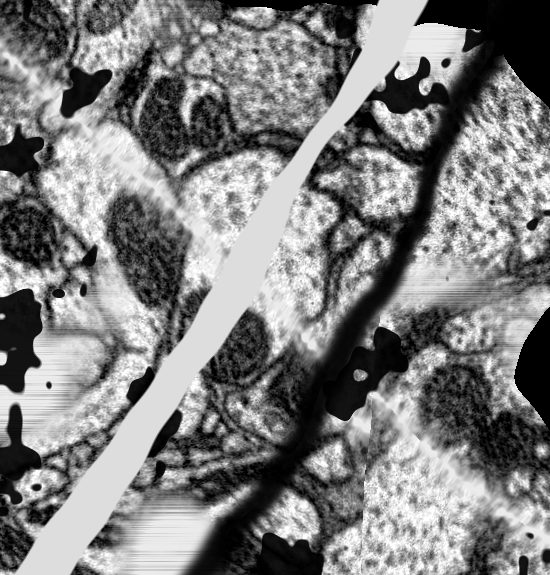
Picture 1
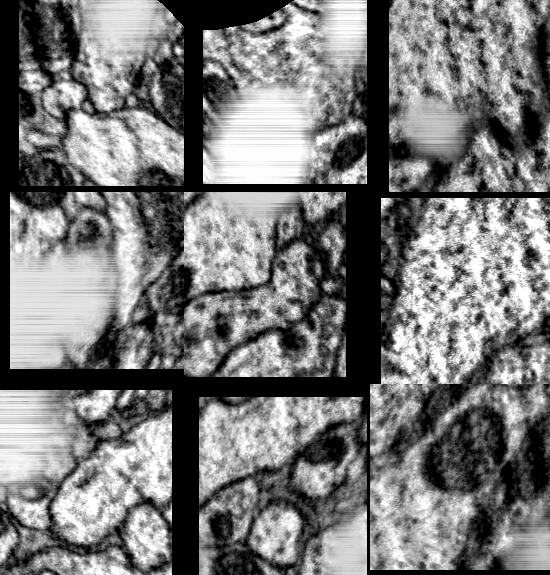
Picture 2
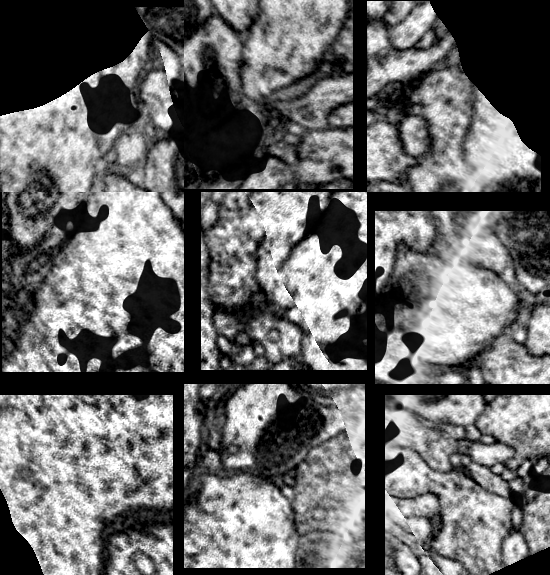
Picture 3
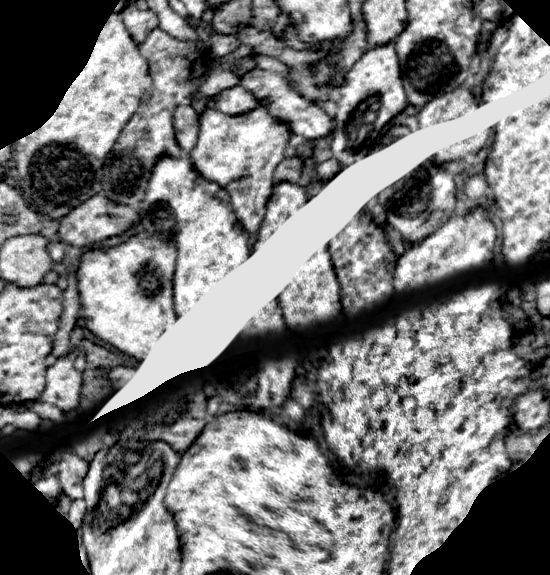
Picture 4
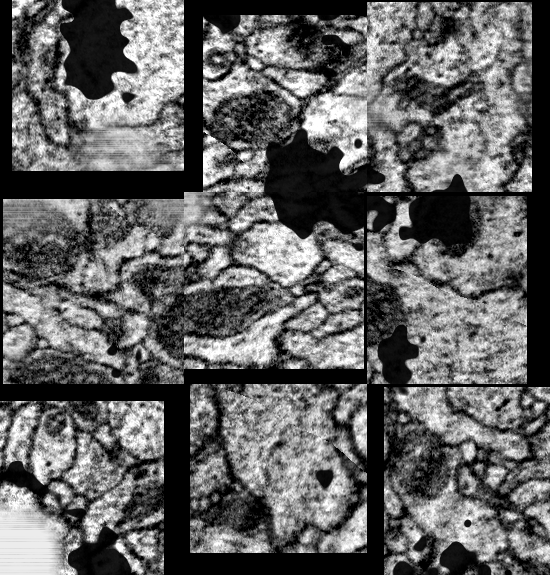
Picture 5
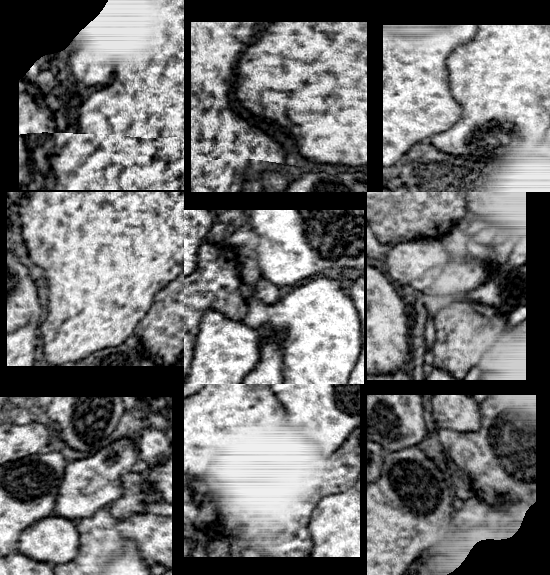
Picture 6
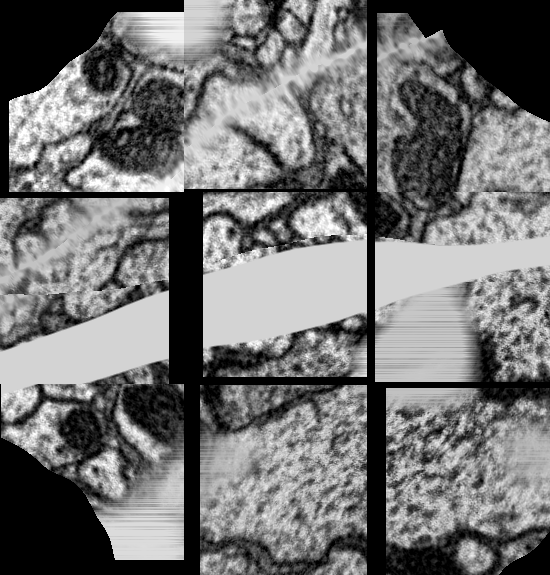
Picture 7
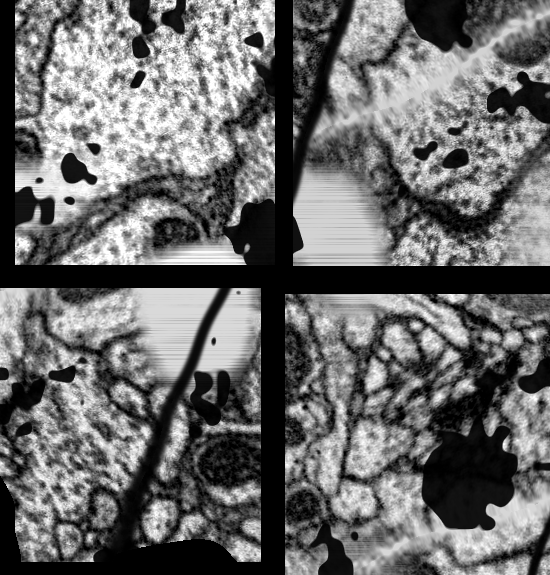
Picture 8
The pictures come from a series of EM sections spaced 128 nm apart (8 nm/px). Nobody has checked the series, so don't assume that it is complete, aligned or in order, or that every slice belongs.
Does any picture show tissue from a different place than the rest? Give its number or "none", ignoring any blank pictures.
5

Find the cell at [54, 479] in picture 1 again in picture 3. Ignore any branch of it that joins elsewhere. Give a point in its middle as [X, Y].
[406, 33]

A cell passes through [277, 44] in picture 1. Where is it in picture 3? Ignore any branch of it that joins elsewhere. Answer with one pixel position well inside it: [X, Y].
[334, 487]

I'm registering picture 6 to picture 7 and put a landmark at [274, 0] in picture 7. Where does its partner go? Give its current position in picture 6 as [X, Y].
[469, 312]

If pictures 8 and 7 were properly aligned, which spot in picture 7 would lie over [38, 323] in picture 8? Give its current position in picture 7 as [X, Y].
[53, 161]

